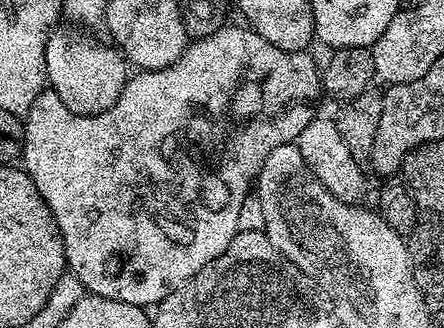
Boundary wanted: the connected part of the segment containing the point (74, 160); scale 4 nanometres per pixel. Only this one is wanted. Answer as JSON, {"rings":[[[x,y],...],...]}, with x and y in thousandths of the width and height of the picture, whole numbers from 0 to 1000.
{"rings":[[[500,79],[475,110],[441,119],[410,180],[381,207],[356,207],[351,220],[306,216],[277,265],[268,308],[243,341],[230,341],[218,354],[185,354],[155,335],[155,323],[137,311],[128,284],[99,274],[56,345],[50,497],[97,613],[110,628],[142,720],[142,747],[151,762],[151,817],[185,860],[203,899],[234,902],[315,933],[349,933],[383,890],[410,878],[453,820],[471,814],[520,747],[525,726],[541,704],[543,616],[552,616],[570,564],[581,552],[583,521],[597,506],[606,470],[615,470],[624,445],[671,430],[687,384],[696,384],[696,372],[712,363],[709,302],[716,299],[718,280],[723,293],[723,207],[721,198],[709,198],[698,155],[671,162],[662,174],[664,195],[653,195],[646,186],[653,183],[649,162],[597,128],[588,104],[565,95],[563,82],[545,82]]]}

